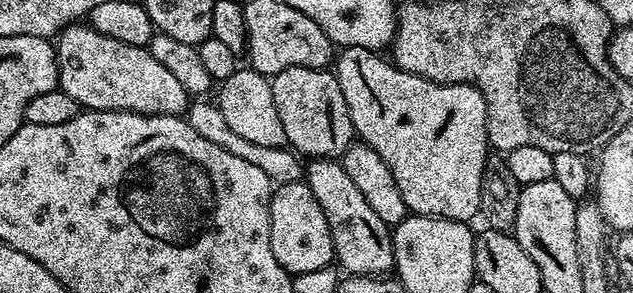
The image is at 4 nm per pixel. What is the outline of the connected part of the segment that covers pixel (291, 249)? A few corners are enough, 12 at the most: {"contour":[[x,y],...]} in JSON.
{"contour":[[306,181],[274,187],[273,256],[294,276],[335,249]]}

